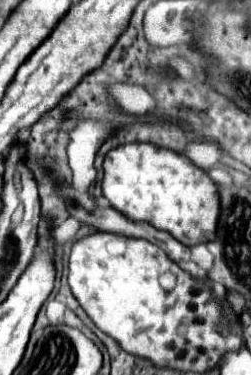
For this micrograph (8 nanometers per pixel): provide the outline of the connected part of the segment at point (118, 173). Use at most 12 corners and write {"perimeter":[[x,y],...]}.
{"perimeter":[[151,143],[105,155],[113,209],[187,247],[219,217],[217,185]]}

